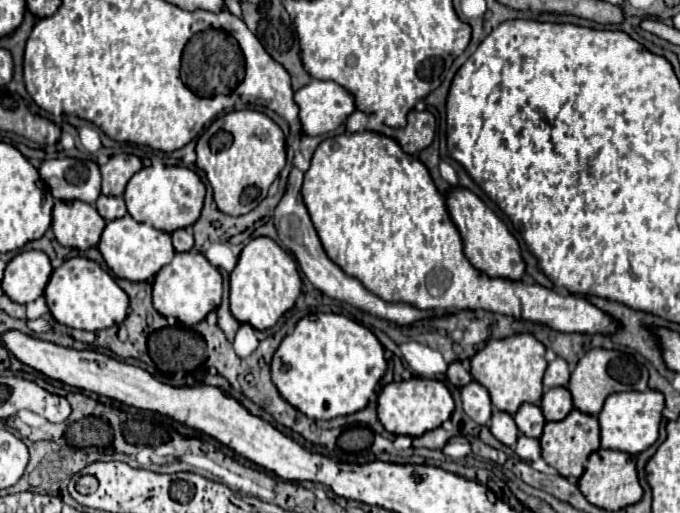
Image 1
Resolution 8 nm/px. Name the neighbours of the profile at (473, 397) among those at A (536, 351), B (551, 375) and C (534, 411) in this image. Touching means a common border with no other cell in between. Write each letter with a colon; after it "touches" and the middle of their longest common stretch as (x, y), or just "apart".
A: touches (486, 390)
B: apart
C: apart

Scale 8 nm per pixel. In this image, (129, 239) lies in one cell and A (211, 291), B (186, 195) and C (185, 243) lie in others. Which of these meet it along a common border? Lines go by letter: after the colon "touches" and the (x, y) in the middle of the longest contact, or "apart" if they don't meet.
A: touches (163, 266)
B: touches (147, 224)
C: touches (172, 243)

